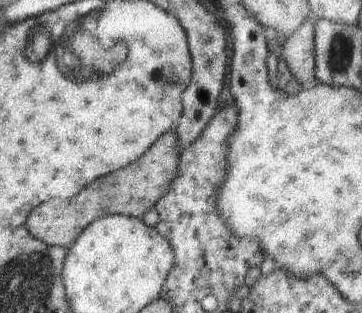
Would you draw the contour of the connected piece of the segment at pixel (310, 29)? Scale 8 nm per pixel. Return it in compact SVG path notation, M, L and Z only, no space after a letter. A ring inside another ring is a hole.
M306 19L296 32L282 39L284 58L290 72L304 88L315 82L314 19Z

